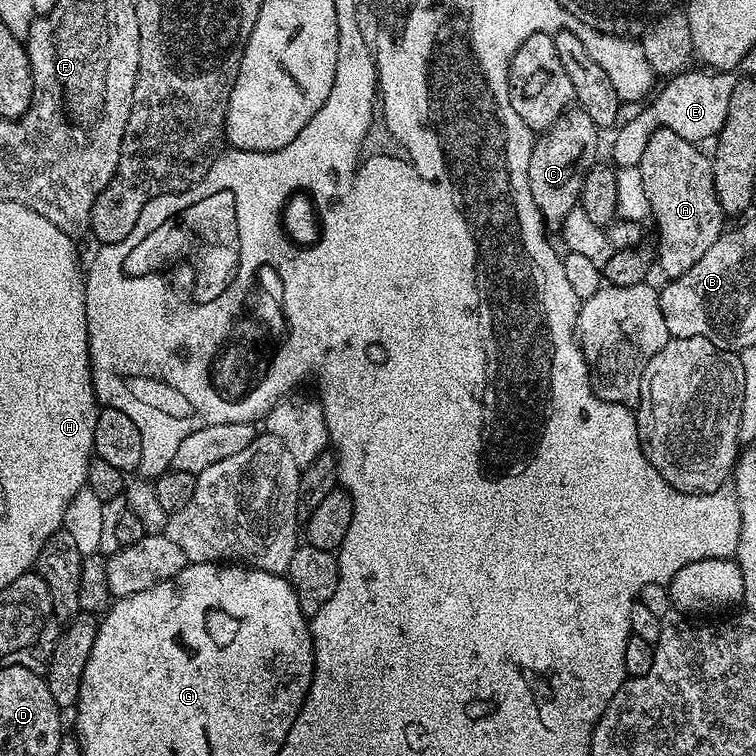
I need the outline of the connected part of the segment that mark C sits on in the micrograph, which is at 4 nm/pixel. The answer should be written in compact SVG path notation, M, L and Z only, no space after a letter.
M572 106L550 127L539 133L531 145L528 154L530 194L534 194L534 202L549 233L559 233L566 214L570 214L570 210L574 210L580 203L584 173L597 159L596 135L598 129L590 120L590 114L586 114L579 106Z

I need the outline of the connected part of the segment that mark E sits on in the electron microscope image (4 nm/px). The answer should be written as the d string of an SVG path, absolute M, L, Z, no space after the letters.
M685 70L671 77L660 94L646 108L621 123L612 146L612 156L615 160L613 163L617 167L637 167L642 154L645 153L646 143L660 128L672 130L680 138L695 144L702 144L702 141L708 139L711 141L719 135L729 113L730 96L736 85L737 75L733 71L692 71Z

